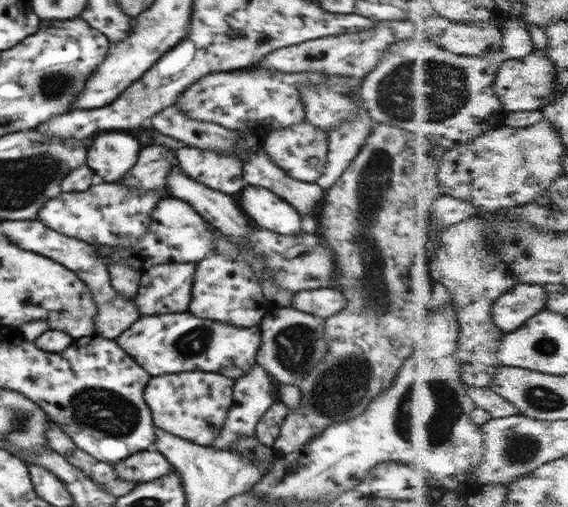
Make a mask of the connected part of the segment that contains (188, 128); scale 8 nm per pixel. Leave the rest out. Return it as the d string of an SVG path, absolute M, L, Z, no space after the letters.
M178 105L166 107L151 118L152 128L186 142L196 148L214 148L218 152L232 152L236 132L226 130L215 122L204 122L190 118Z

